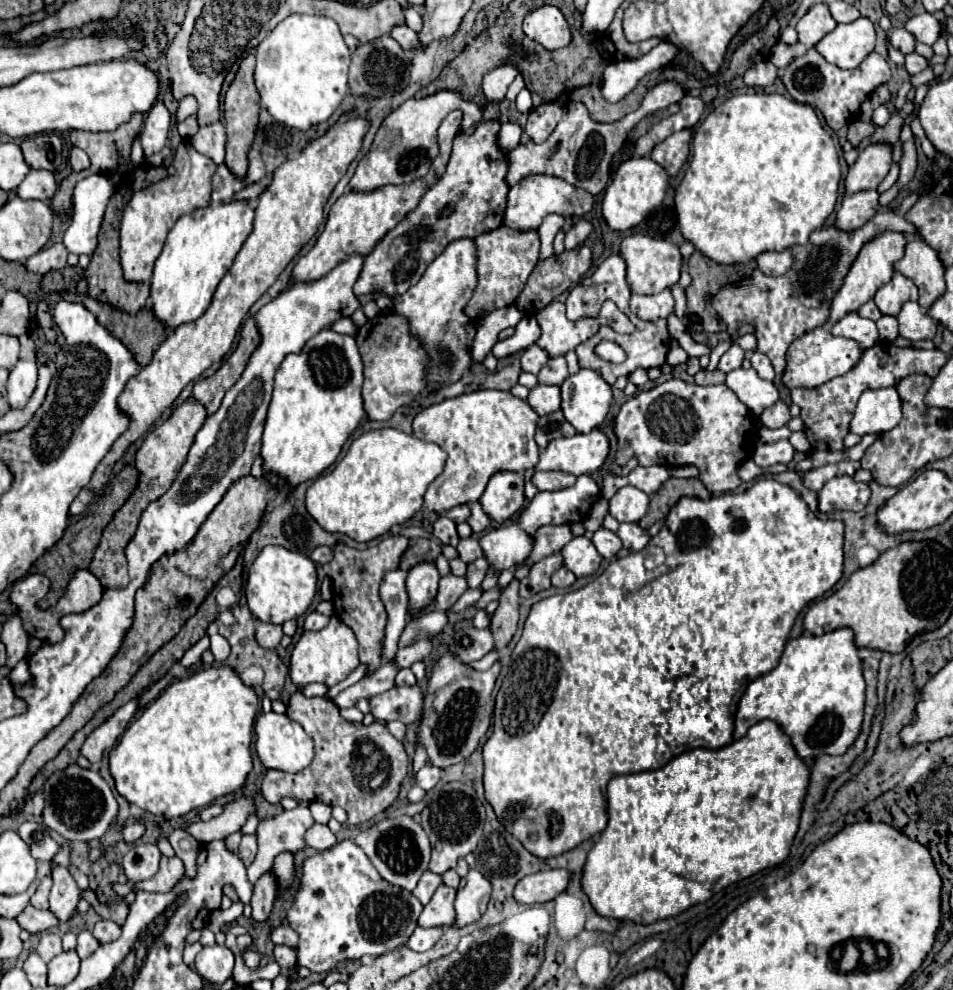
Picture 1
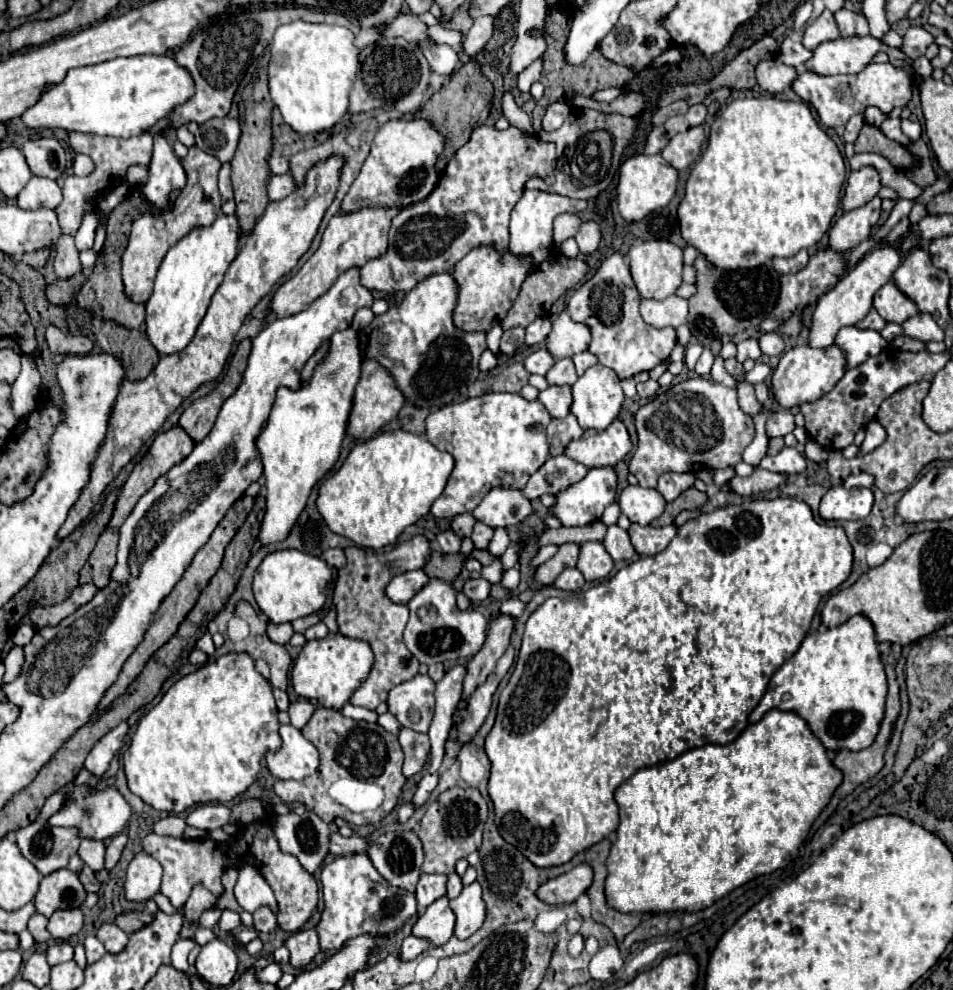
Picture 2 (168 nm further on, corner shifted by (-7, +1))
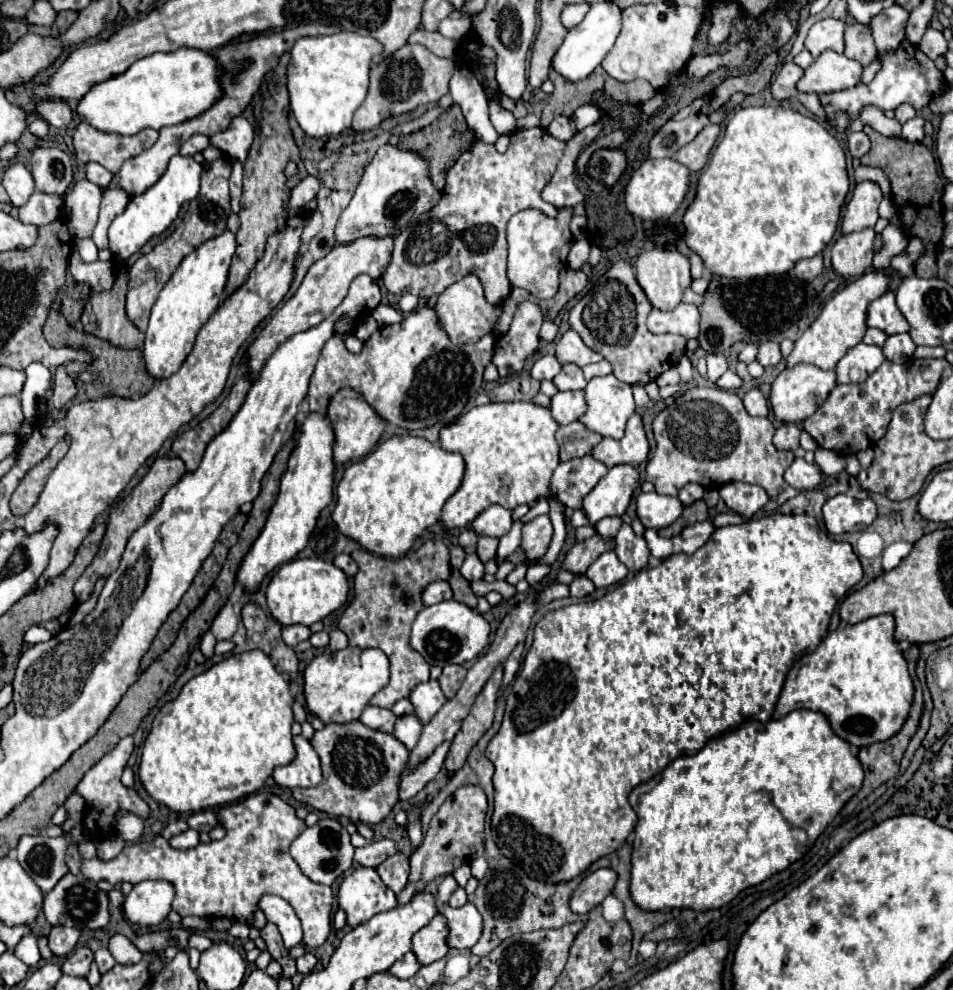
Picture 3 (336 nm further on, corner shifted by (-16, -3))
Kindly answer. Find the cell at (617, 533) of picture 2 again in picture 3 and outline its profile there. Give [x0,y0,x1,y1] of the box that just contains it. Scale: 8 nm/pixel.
[614,524,650,572]

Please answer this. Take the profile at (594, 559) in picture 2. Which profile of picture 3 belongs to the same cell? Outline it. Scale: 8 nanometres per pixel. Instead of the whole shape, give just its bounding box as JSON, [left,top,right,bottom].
[586,550,628,588]

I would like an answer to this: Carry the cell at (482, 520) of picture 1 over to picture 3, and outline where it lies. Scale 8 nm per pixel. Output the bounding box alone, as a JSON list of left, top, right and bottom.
[478,536,498,562]

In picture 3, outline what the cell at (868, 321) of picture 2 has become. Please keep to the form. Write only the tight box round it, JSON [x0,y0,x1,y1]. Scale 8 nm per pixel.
[864,328,888,346]

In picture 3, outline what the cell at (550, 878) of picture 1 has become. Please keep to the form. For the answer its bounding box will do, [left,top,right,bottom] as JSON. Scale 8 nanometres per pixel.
[570,868,616,914]

